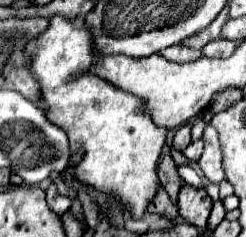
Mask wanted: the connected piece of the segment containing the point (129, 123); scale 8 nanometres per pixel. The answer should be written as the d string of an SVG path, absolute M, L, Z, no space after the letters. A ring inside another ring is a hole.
M49 17L49 27L31 39L23 53L29 55L27 69L41 87L37 107L45 107L45 117L67 133L71 157L81 153L81 159L69 167L73 179L107 195L117 195L121 207L133 219L141 219L159 189L155 165L169 129L153 123L143 99L91 73L99 55L95 55L93 35L81 19Z

